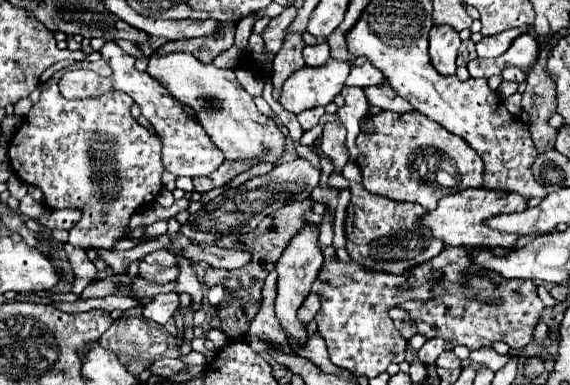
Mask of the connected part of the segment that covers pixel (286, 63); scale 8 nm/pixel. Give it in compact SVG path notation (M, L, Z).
M289 32L289 36L285 38L285 44L281 48L281 52L275 56L273 60L273 98L278 102L281 92L281 86L283 82L297 70L301 70L305 66L303 62L303 48L305 48L305 42L303 42L303 36L297 34L297 32Z

